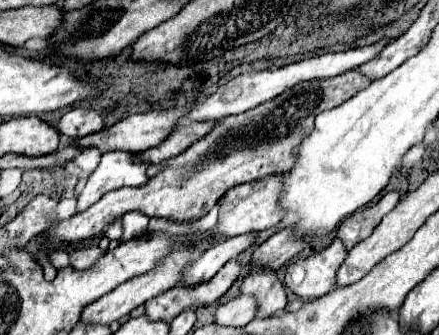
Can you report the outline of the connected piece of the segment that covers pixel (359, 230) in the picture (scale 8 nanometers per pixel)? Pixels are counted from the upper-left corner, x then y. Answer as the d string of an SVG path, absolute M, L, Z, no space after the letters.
M389 191L375 205L365 207L361 211L355 211L349 219L345 219L339 225L337 237L343 239L347 249L355 247L359 241L367 239L373 233L373 229L381 223L383 215L387 215L399 203L399 199L401 199L399 191Z

